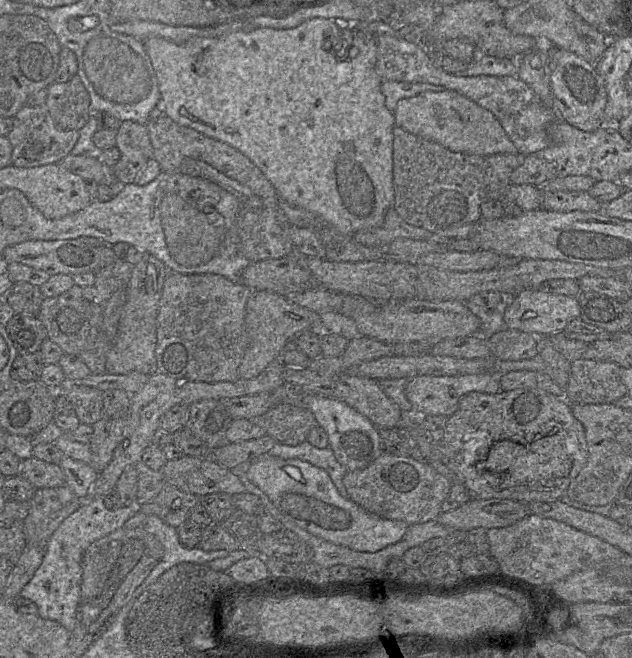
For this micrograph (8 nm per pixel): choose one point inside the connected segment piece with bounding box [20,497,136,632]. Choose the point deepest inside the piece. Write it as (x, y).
(55, 587)

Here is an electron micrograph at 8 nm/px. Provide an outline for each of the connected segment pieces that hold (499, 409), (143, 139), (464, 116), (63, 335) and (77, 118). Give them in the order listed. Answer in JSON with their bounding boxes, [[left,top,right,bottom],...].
[[436,388,588,503],[112,121,153,184],[394,89,518,155],[38,259,132,374],[45,76,91,130]]

